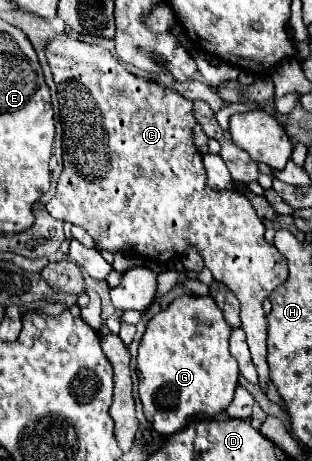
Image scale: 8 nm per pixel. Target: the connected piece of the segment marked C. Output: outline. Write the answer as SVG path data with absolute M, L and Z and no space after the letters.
M56 35L46 49L54 83L58 87L60 123L64 129L64 169L58 179L56 195L46 203L52 217L80 225L98 243L98 249L112 253L128 251L132 255L150 255L160 261L182 257L186 247L194 245L202 255L204 265L212 271L218 283L224 283L240 301L242 329L246 331L250 353L260 375L260 387L268 379L266 363L266 315L262 301L288 277L288 267L274 245L264 239L264 223L256 215L250 201L230 191L214 191L206 183L202 155L192 143L192 103L178 91L162 87L154 79L146 79L126 71L106 49L88 45L68 37Z

